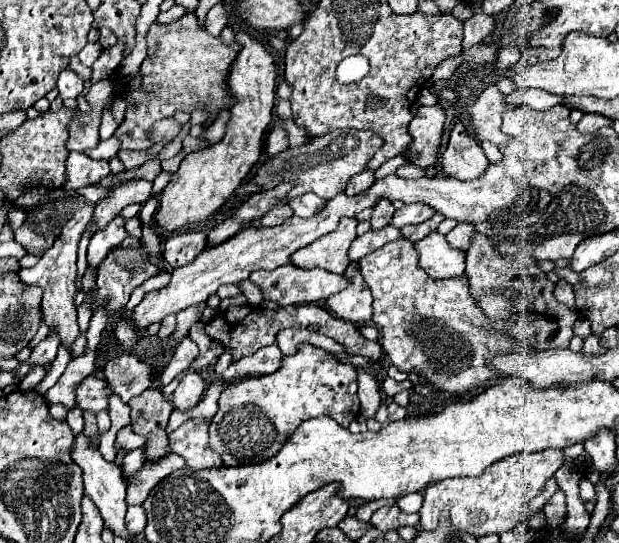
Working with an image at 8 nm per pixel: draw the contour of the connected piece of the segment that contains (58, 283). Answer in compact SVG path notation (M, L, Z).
M88 204L86 208L80 208L62 228L60 238L52 244L52 248L48 248L48 252L42 256L42 260L32 266L32 268L22 268L18 272L20 280L24 284L36 284L44 290L44 298L42 298L42 314L44 320L50 328L58 330L58 336L62 340L62 344L66 344L68 348L72 346L72 342L78 336L78 322L76 322L76 306L74 306L74 294L76 294L76 250L78 250L78 242L82 232L86 230L86 224L90 222L90 212L94 210L94 204Z

